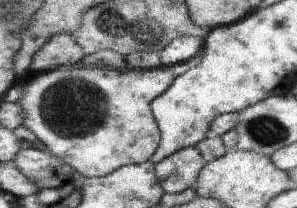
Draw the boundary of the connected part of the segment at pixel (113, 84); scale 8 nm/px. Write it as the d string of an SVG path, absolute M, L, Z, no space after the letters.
M202 50L184 63L151 70L121 71L79 64L28 75L20 84L22 96L16 102L24 113L22 127L32 131L60 161L86 177L106 177L120 167L148 162L161 138L150 103L176 77L200 63L201 56Z

